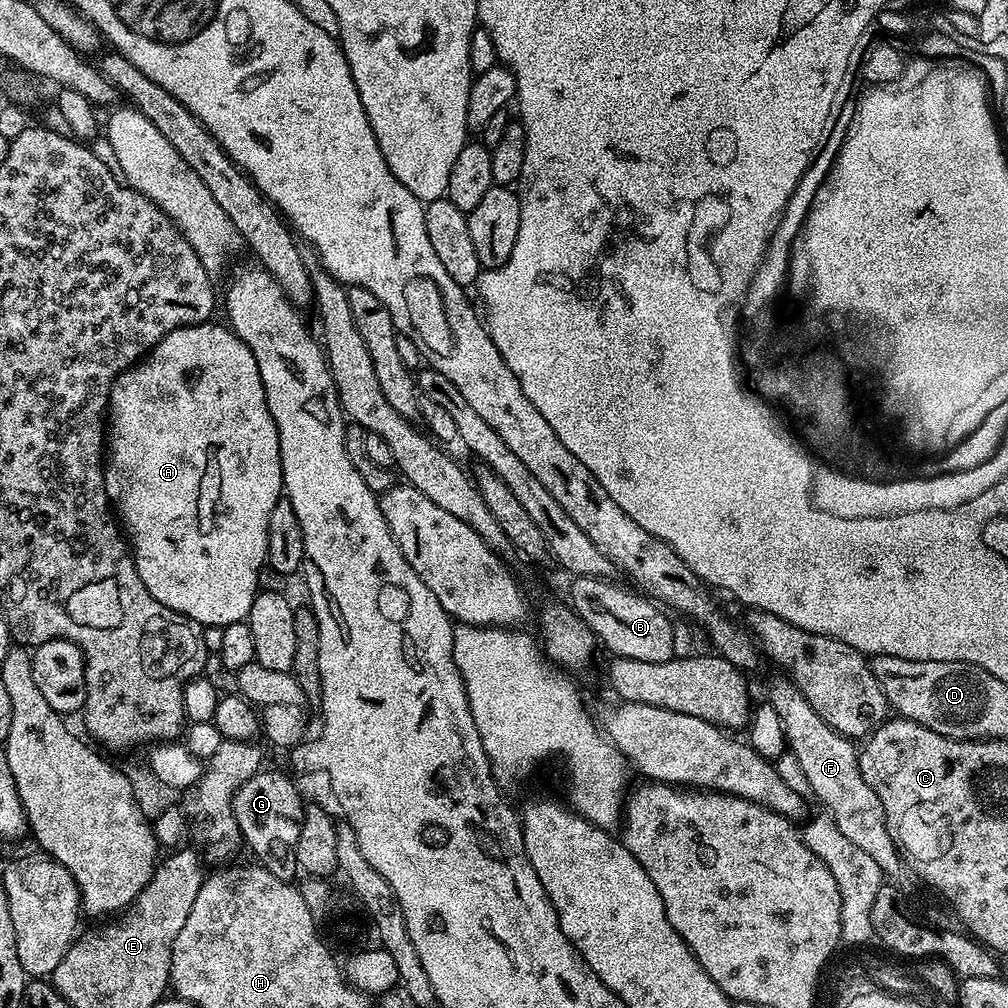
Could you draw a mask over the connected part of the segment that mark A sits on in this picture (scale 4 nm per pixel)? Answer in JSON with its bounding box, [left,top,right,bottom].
[104,323,284,628]

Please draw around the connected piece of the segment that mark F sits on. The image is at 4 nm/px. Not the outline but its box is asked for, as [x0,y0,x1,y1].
[766,677,902,878]

